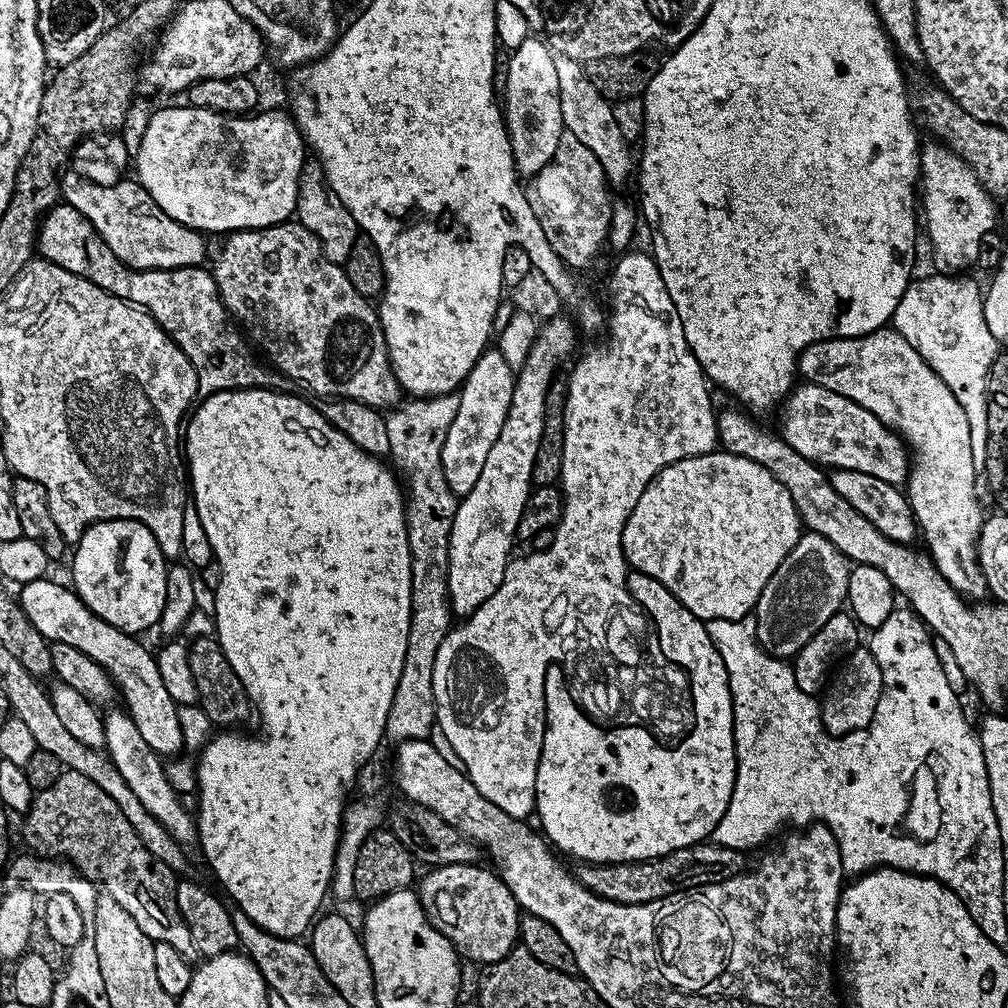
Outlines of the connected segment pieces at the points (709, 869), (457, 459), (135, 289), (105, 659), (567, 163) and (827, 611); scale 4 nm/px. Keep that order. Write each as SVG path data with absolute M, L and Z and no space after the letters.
M715 842L691 844L688 848L679 848L656 860L636 861L624 864L585 864L575 869L574 875L584 888L591 890L604 900L619 904L638 905L661 900L687 888L699 885L716 885L729 881L747 871L747 856L741 849L722 847Z
M490 348L480 356L458 389L458 414L454 414L454 422L450 422L448 443L442 446L442 474L446 478L448 489L458 498L474 490L474 482L478 482L482 466L486 463L486 454L490 454L490 446L498 438L498 434L502 434L502 422L506 422L507 410L510 409L513 381L514 370L506 362L504 355L499 349Z
M57 202L40 221L38 252L43 259L62 266L62 270L70 270L70 274L86 278L103 292L149 312L196 367L196 390L201 397L249 387L252 372L244 364L250 363L252 356L240 337L241 329L230 319L221 302L216 280L207 267L130 268L106 246L94 226L74 206L63 202Z
M51 578L35 580L19 589L18 603L26 618L51 643L65 643L74 646L86 654L98 666L104 668L109 679L118 686L119 695L124 695L123 707L138 726L139 733L146 738L147 745L161 758L172 758L179 748L185 747L185 734L179 724L178 705L170 698L162 674L158 674L156 657L153 649L139 644L137 637L130 632L123 632L110 622L93 614L71 587L63 588Z
M565 130L560 135L558 150L554 150L554 158L546 167L534 177L536 189L530 192L532 209L538 219L542 230L546 234L546 244L552 247L552 251L560 255L561 260L573 270L584 268L606 244L608 234L608 217L610 209L614 203L614 197L611 196L610 185L604 177L604 171L600 168L598 158L594 156L593 151L587 148L574 134Z
M805 531L797 539L794 550L786 554L776 573L768 579L758 598L754 609L756 643L780 660L799 656L810 638L814 638L818 630L829 627L835 621L832 619L836 611L845 607L851 573L848 557L826 542L822 534Z

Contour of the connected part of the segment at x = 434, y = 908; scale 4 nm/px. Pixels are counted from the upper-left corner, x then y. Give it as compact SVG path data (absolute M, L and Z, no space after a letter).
M441 864L421 875L420 905L433 924L465 961L487 966L506 958L517 947L521 911L511 890L491 867L475 864Z

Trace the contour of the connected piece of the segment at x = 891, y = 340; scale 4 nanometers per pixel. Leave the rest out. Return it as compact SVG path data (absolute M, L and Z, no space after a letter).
M885 326L878 329L877 332L871 332L865 336L841 336L835 340L817 340L816 343L801 350L798 357L798 372L801 377L804 375L803 379L807 383L817 384L826 390L834 390L834 394L842 394L843 397L850 398L855 404L870 410L884 425L903 437L912 455L910 471L906 481L906 495L908 504L912 508L912 515L915 516L919 531L922 533L922 540L924 536L925 542L928 543L926 551L931 556L932 561L936 563L936 569L942 574L942 578L946 578L946 582L954 591L960 593L969 601L983 601L989 595L989 591L986 578L980 572L980 560L976 557L976 544L980 541L980 531L986 519L986 512L980 509L980 500L976 497L978 470L974 466L975 456L971 453L970 422L966 422L966 410L962 410L962 406L959 405L958 398L954 397L950 386L946 386L946 382L942 382L942 378L938 378L938 374L924 361L922 354L918 354L918 350L914 350L914 346L910 346L910 342L906 342L906 338L902 338L902 334L898 334L896 329L891 326Z

